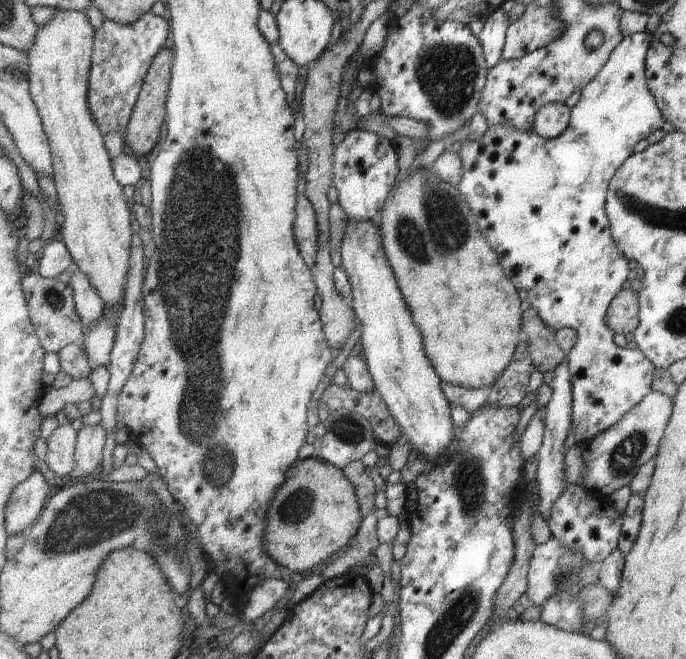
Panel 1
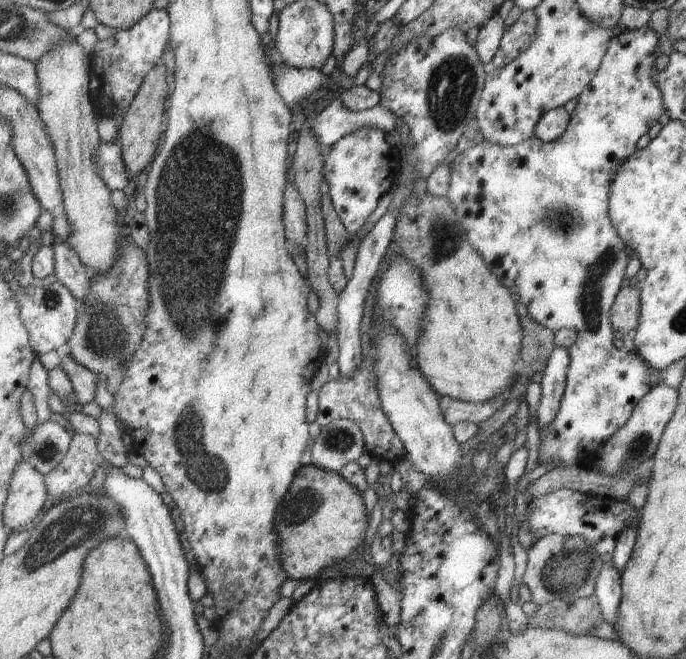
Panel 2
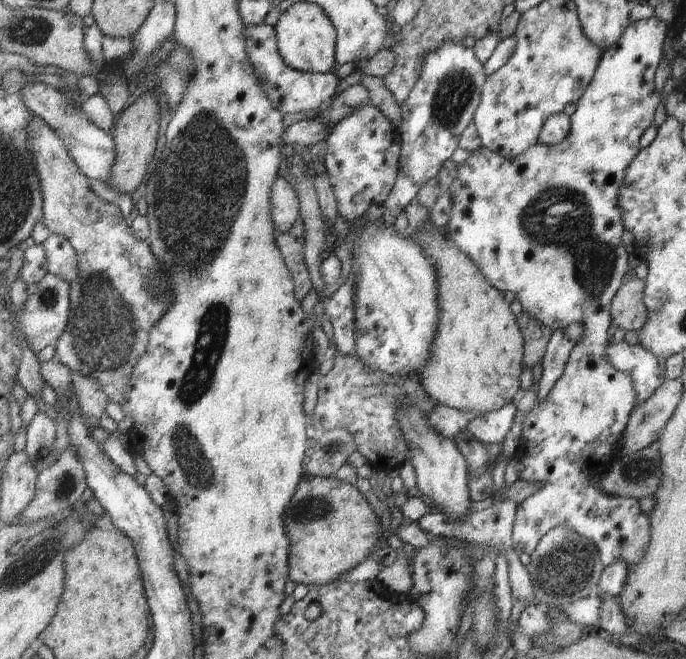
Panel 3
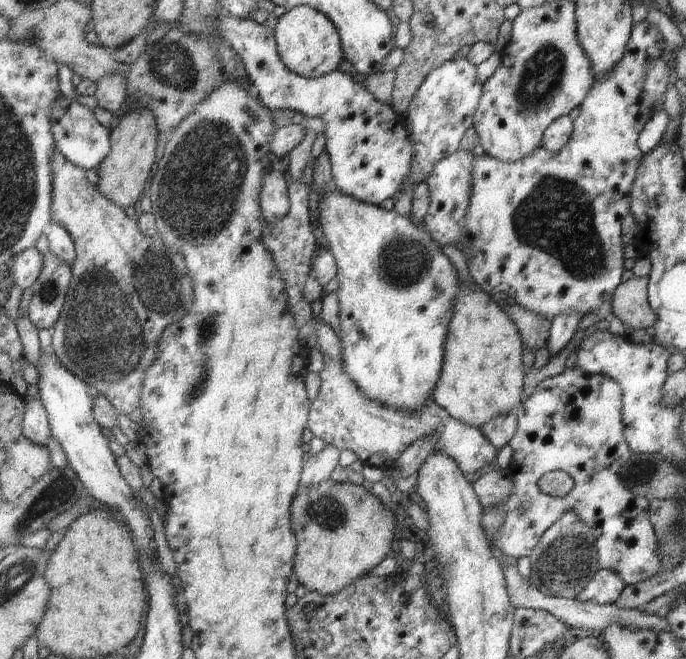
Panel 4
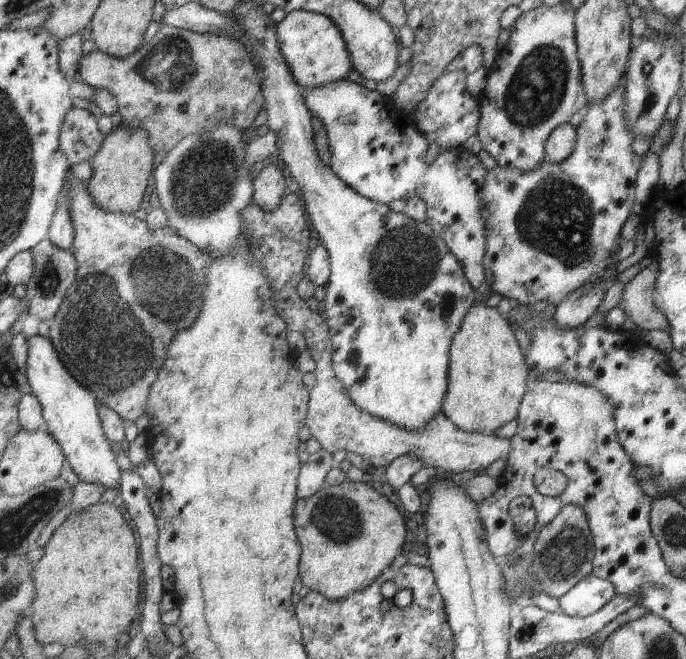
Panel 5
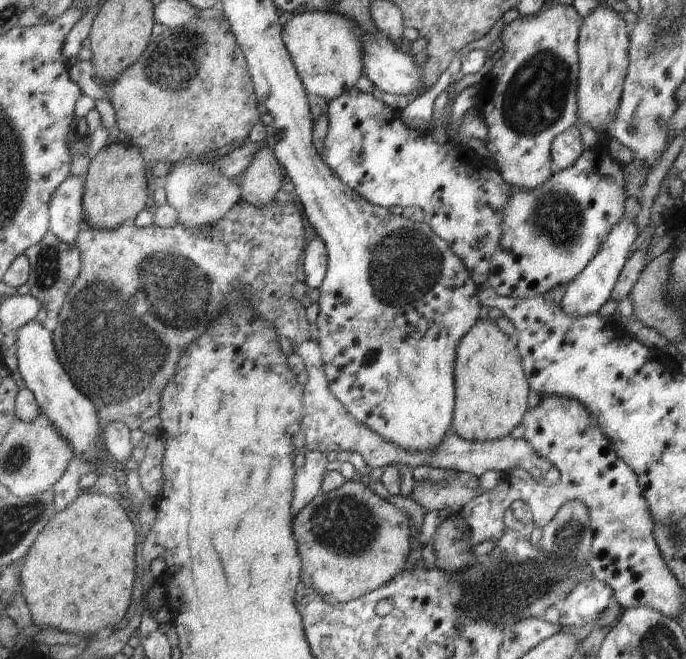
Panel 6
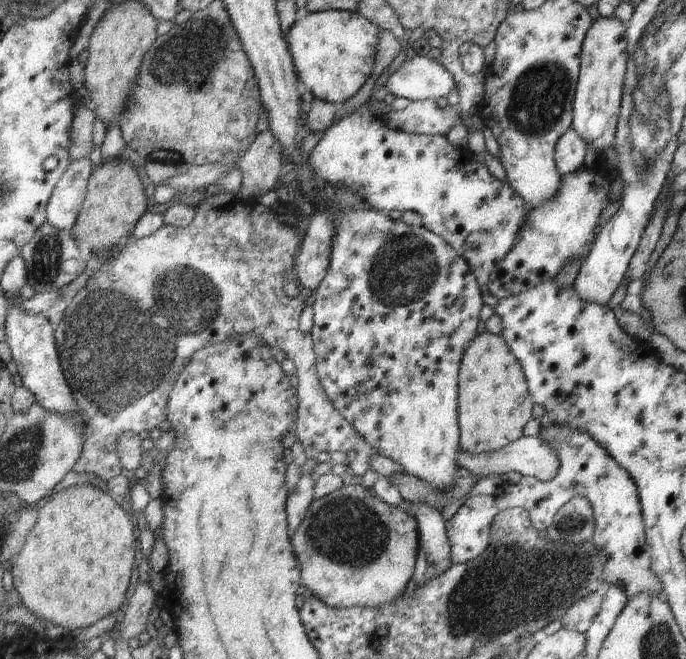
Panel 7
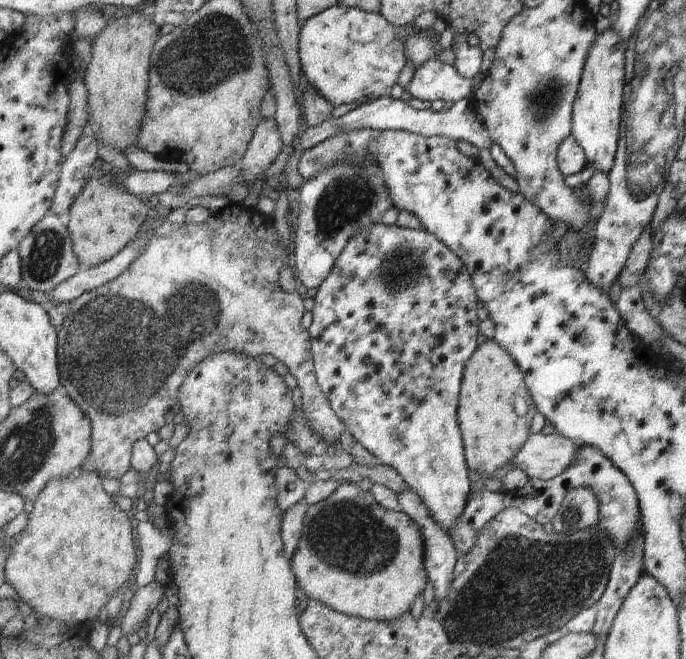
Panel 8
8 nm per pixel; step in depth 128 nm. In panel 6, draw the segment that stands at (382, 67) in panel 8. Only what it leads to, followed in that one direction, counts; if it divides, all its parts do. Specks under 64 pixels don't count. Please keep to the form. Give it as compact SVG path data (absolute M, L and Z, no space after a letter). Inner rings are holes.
M308 10L298 13L283 26L285 45L292 55L297 73L304 83L308 94L315 95L331 102L343 94L357 88L357 82L365 74L364 64L364 29L350 17L333 11Z

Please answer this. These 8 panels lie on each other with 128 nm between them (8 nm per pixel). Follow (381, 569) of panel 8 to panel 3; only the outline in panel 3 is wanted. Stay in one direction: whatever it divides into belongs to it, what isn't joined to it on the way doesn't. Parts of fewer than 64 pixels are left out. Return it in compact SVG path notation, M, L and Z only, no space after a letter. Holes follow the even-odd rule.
M305 475L285 512L285 526L292 539L290 579L308 588L327 586L363 564L377 544L384 544L385 521L379 522L377 510L371 508L367 497L348 482L333 476L309 478Z

